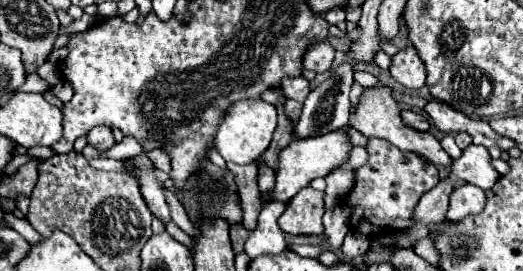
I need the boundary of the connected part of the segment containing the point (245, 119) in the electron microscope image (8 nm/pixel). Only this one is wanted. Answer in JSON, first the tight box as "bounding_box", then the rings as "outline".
{"bounding_box":[214,99,276,165],"outline":[[[242,99],[234,103],[226,113],[224,119],[218,125],[214,147],[220,151],[220,155],[226,161],[248,165],[260,159],[260,155],[268,149],[272,141],[272,133],[276,129],[276,107],[262,101],[262,99]]]}

